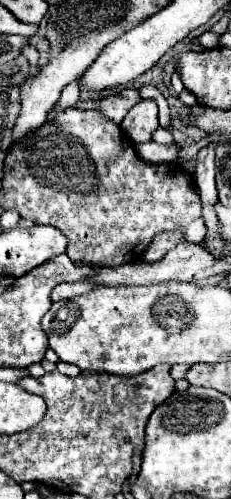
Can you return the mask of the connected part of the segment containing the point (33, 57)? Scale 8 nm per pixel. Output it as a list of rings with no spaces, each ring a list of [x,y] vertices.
[[[26,44],[26,46],[22,48],[22,54],[28,58],[28,62],[30,62],[30,66],[32,66],[32,68],[30,68],[30,76],[32,76],[32,74],[38,70],[38,58],[40,58],[40,56],[38,56],[38,50],[36,50],[34,46]]]

